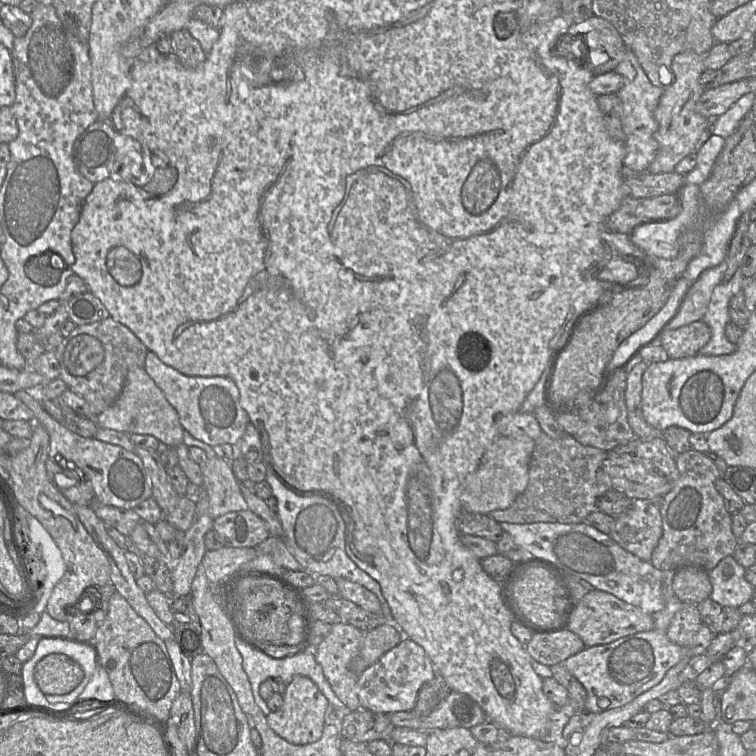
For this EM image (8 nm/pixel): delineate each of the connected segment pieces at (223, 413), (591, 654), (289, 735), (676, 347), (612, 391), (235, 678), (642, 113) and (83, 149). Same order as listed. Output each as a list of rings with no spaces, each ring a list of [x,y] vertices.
[[[148,351],[144,368],[170,405],[176,410],[183,429],[208,445],[231,444],[237,449],[249,417],[241,407],[236,384],[225,376],[187,376],[164,364],[155,353]]]
[[[670,574],[665,580],[664,601],[664,608],[651,614],[653,629],[624,636],[608,644],[585,647],[560,662],[584,686],[587,692],[586,712],[601,713],[622,707],[661,682],[667,671],[684,657],[692,658],[706,652],[714,634],[704,623],[690,647],[682,648],[667,637],[671,620],[683,603],[671,588]]]
[[[297,675],[287,685],[280,710],[266,716],[269,727],[281,738],[294,745],[305,745],[320,739],[326,724],[329,702],[308,677]]]
[[[699,320],[677,329],[662,330],[657,341],[670,359],[682,359],[697,355],[710,338],[710,327],[704,320]]]
[[[626,368],[617,370],[605,390],[597,395],[587,406],[573,412],[583,421],[582,428],[573,437],[584,446],[591,446],[603,451],[611,451],[617,446],[627,444],[635,438],[627,419],[625,393],[627,388]]]
[[[202,565],[198,567],[192,582],[191,597],[202,627],[204,654],[210,656],[215,661],[221,675],[234,690],[240,708],[250,718],[260,709],[254,700],[248,676],[243,669],[242,656],[236,647],[232,626],[223,608],[214,599],[211,592],[211,584],[206,577],[205,569]]]
[[[628,49],[615,71],[624,79],[623,87],[617,92],[621,102],[622,126],[625,133],[624,166],[636,172],[647,171],[658,151],[658,143],[654,138],[658,128],[654,111],[664,91],[651,83],[635,54]]]
[[[98,119],[79,135],[73,145],[78,171],[93,184],[110,177],[115,153],[115,130],[110,121]]]

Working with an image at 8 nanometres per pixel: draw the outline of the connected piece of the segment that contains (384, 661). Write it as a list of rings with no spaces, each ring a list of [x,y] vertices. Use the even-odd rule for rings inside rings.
[[[403,637],[398,645],[359,675],[357,695],[360,707],[376,713],[412,711],[419,690],[435,675],[434,666],[425,650],[408,637]]]

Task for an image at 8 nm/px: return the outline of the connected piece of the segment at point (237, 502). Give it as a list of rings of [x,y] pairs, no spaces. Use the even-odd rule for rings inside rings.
[[[216,456],[208,458],[205,465],[199,465],[203,484],[200,490],[205,490],[209,499],[209,515],[217,519],[230,512],[246,511],[249,509],[241,492],[241,483],[237,481],[232,473],[230,463]]]

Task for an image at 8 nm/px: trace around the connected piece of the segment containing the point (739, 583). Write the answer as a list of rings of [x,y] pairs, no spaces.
[[[732,555],[723,558],[713,569],[708,571],[712,592],[710,598],[722,607],[738,608],[752,601],[754,588],[745,578],[746,568],[736,562]]]

